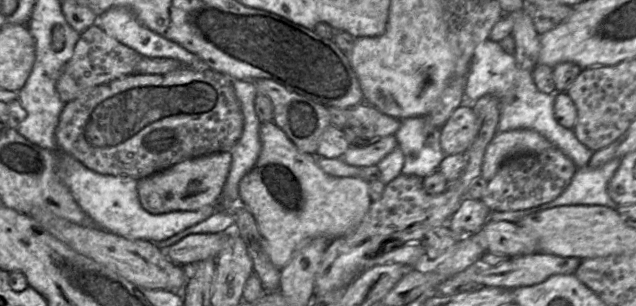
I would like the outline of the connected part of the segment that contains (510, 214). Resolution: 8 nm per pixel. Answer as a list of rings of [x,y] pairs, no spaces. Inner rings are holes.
[[[615,158],[595,169],[588,165],[578,168],[567,188],[553,201],[517,211],[491,211],[488,220],[517,223],[529,214],[561,205],[603,205],[616,210],[618,204],[608,195],[607,185],[620,161]]]

